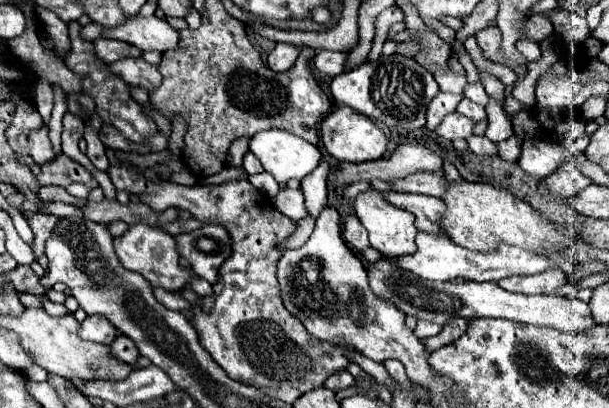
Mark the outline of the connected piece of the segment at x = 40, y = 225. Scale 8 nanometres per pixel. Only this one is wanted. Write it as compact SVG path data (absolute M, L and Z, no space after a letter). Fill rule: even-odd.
M19 209L19 211L27 217L31 229L35 233L35 243L31 245L33 251L35 251L35 257L41 257L43 249L45 249L45 241L49 237L49 231L53 231L53 227L57 225L59 217L45 215L45 213L31 213L31 211L23 211L23 209Z

